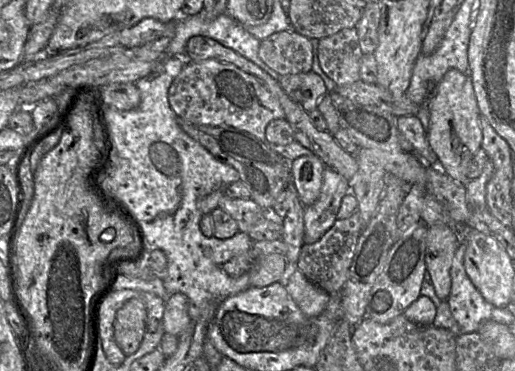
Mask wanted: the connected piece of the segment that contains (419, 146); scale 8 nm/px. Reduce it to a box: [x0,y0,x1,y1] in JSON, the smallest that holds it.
[397,115,438,166]

